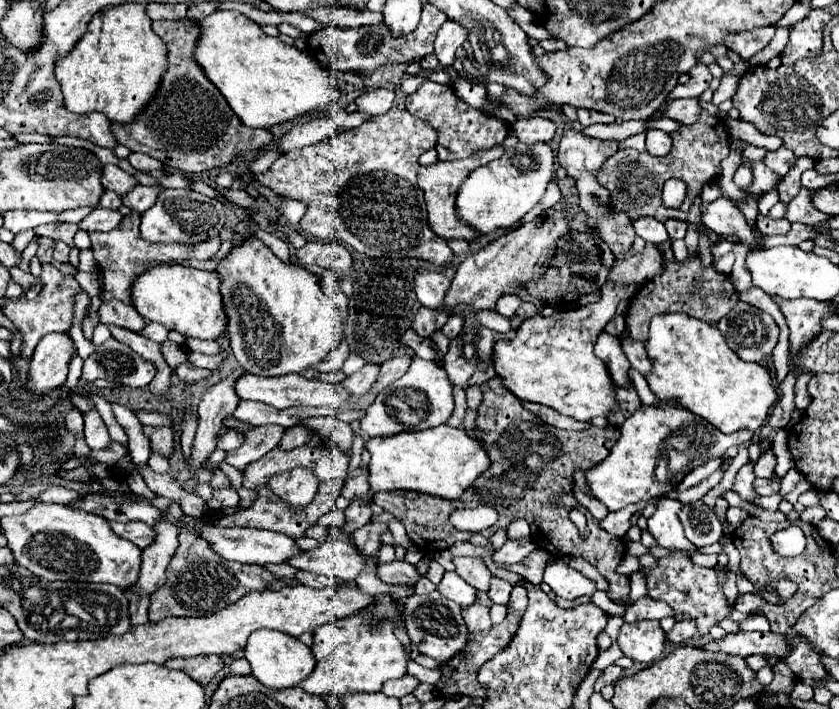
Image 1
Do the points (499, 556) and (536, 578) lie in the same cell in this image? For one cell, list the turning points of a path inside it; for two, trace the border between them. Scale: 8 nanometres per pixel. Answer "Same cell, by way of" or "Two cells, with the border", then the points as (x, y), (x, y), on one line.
Two cells, with the border (501, 568), (503, 565), (511, 566), (521, 563), (532, 551), (534, 551), (534, 549), (537, 548)

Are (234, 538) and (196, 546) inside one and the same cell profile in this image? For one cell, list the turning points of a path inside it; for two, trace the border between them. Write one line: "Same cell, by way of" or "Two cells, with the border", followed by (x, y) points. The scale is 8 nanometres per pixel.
Two cells, with the border (208, 523), (201, 526), (200, 533), (212, 546), (212, 549), (216, 550), (218, 555), (221, 555), (224, 559), (241, 564), (266, 566)

